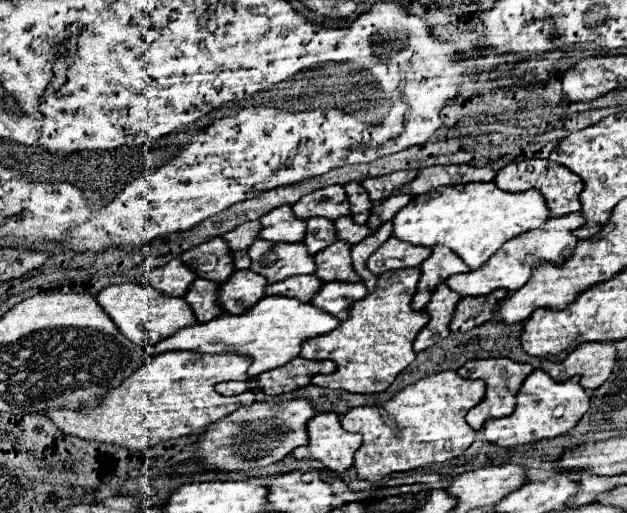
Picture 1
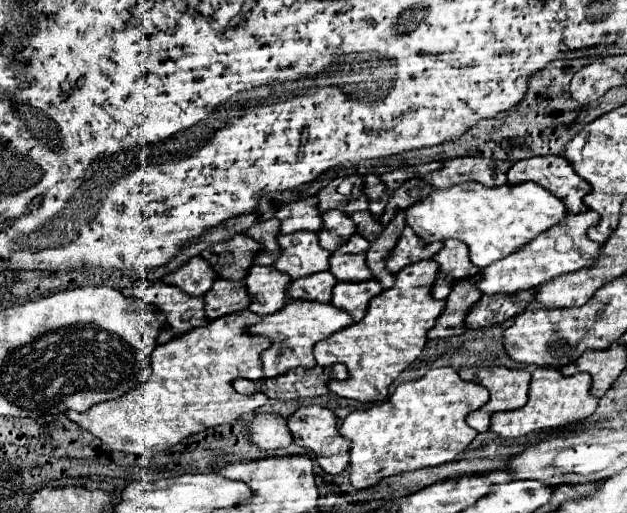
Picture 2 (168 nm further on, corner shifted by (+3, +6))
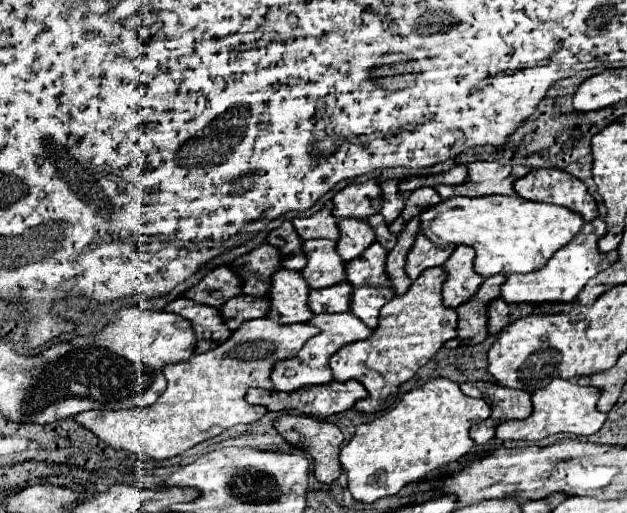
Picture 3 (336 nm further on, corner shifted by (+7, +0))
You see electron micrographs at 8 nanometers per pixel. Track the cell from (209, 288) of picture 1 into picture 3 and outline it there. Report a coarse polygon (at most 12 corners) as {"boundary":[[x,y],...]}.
{"boundary":[[233,297],[221,307],[225,325],[265,317],[269,299]]}

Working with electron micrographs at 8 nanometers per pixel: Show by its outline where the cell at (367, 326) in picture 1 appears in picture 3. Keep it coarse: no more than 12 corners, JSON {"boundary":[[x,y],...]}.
{"boundary":[[443,267],[381,309],[369,339],[329,365],[369,391],[357,411],[389,409],[399,385],[457,337]]}

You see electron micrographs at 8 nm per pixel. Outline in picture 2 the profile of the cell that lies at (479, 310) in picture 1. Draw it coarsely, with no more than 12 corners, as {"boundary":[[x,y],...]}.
{"boundary":[[535,289],[483,295],[465,315],[467,329],[481,329],[521,313]]}

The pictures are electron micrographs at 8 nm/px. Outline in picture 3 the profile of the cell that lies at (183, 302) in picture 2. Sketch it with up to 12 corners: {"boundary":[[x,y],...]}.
{"boundary":[[181,297],[165,307],[193,323],[195,353],[233,333],[217,307]]}

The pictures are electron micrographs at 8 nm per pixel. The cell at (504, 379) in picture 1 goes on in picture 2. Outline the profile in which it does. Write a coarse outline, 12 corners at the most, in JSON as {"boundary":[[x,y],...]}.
{"boundary":[[463,367],[459,375],[489,389],[491,399],[469,413],[467,425],[489,429],[497,411],[527,403],[527,369]]}

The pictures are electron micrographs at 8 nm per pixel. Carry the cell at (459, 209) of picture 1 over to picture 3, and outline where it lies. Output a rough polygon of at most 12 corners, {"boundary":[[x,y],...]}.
{"boundary":[[451,197],[421,213],[475,271],[539,271],[583,227],[571,209]]}

